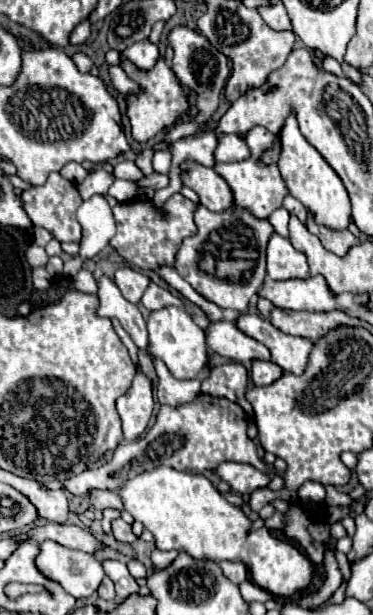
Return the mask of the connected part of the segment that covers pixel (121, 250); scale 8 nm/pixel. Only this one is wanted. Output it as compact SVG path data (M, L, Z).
M180 192L172 194L162 206L156 206L152 200L134 198L114 206L114 218L118 232L110 240L110 246L134 268L138 270L156 270L160 266L172 266L184 238L196 234L194 212L198 204L184 198Z

